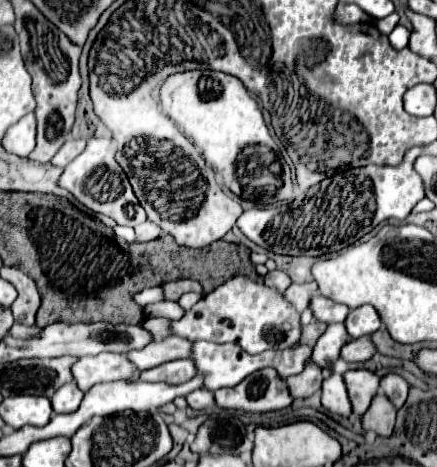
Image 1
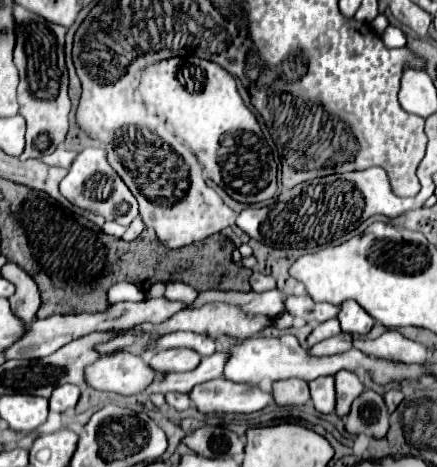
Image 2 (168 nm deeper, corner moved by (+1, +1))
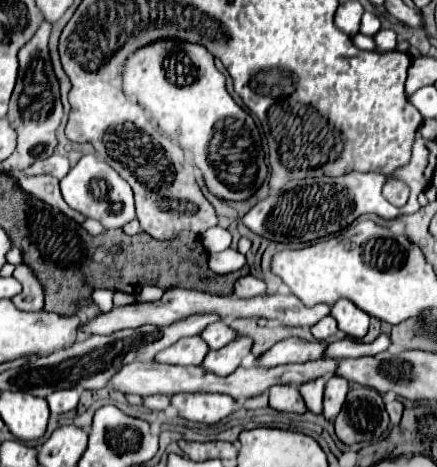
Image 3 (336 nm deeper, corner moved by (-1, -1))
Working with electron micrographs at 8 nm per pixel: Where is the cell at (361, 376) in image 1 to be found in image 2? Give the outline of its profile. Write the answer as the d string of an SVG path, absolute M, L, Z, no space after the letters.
M341 370L335 374L335 392L337 392L337 402L335 402L335 414L339 418L345 418L349 412L351 402L363 392L363 384L359 382L355 372Z

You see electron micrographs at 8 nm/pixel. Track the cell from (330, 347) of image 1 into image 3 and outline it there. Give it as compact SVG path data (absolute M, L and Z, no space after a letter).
M325 316L323 320L319 320L319 322L311 328L315 340L329 340L331 336L337 334L337 330L339 330L339 328L337 328L337 322L335 322L333 316Z

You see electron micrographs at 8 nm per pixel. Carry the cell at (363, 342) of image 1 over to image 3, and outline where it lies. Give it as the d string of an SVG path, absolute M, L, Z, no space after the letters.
M287 338L277 342L271 350L267 350L259 358L259 366L271 368L279 364L295 364L295 362L311 362L325 358L325 346L327 342L307 342L301 338Z

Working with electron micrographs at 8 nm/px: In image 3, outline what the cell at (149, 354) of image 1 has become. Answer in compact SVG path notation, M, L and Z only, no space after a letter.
M213 322L213 324L209 324L199 336L207 342L207 346L209 346L211 350L219 350L219 348L223 348L225 344L229 344L231 340L235 340L237 334L235 334L225 322Z

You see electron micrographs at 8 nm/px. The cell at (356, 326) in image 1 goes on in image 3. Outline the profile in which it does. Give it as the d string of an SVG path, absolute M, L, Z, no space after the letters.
M339 300L331 308L331 316L337 320L339 330L343 330L351 338L363 338L369 330L369 316L351 300Z

